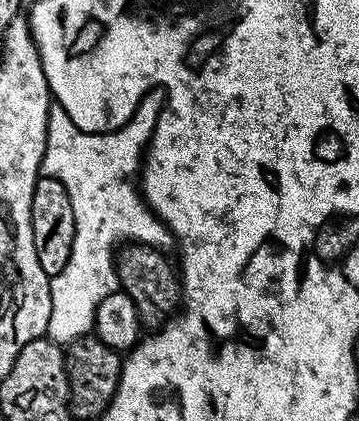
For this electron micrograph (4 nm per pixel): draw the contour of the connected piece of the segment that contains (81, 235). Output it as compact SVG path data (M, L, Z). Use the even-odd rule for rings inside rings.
M152 89L143 96L137 105L133 117L124 127L116 131L103 131L100 135L77 129L65 113L65 109L58 105L52 106L47 122L47 140L45 141L45 157L43 158L42 174L48 179L61 181L65 185L65 193L69 193L69 201L73 204L73 249L69 253L69 261L65 261L65 269L61 273L50 276L51 280L51 308L49 309L49 325L46 338L54 343L66 345L77 341L83 335L92 334L95 326L95 310L109 293L120 290L119 278L115 272L115 257L117 249L128 243L144 243L150 247L167 253L176 246L175 236L171 230L156 217L137 180L141 175L141 164L145 158L151 135L159 120L161 110L161 95Z

